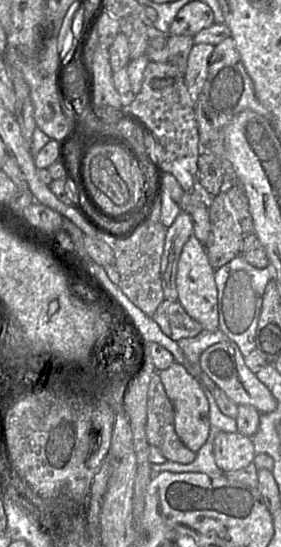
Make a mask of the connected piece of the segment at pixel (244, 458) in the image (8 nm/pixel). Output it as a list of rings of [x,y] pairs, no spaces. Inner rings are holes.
[[[238,431],[219,432],[213,442],[216,465],[223,472],[237,471],[253,463],[255,450],[251,438]]]

